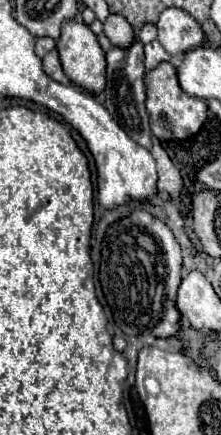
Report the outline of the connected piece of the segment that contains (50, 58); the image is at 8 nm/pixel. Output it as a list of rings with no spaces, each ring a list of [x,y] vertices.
[[[53,48],[53,52],[49,52],[43,58],[43,70],[47,76],[51,76],[53,80],[57,80],[59,84],[69,84],[69,78],[63,74],[61,70],[61,62],[59,62],[59,52]]]

